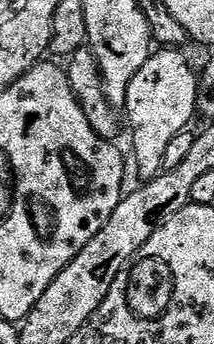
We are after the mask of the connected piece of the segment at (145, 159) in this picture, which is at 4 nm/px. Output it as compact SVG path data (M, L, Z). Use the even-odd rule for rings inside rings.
M158 49L151 54L146 64L129 76L126 87L126 115L125 122L130 122L134 130L134 159L138 162L139 180L149 181L154 179L163 170L162 158L165 150L171 144L172 139L181 131L191 126L194 115L198 111L198 75L190 68L188 60L182 56L183 52L178 49Z

